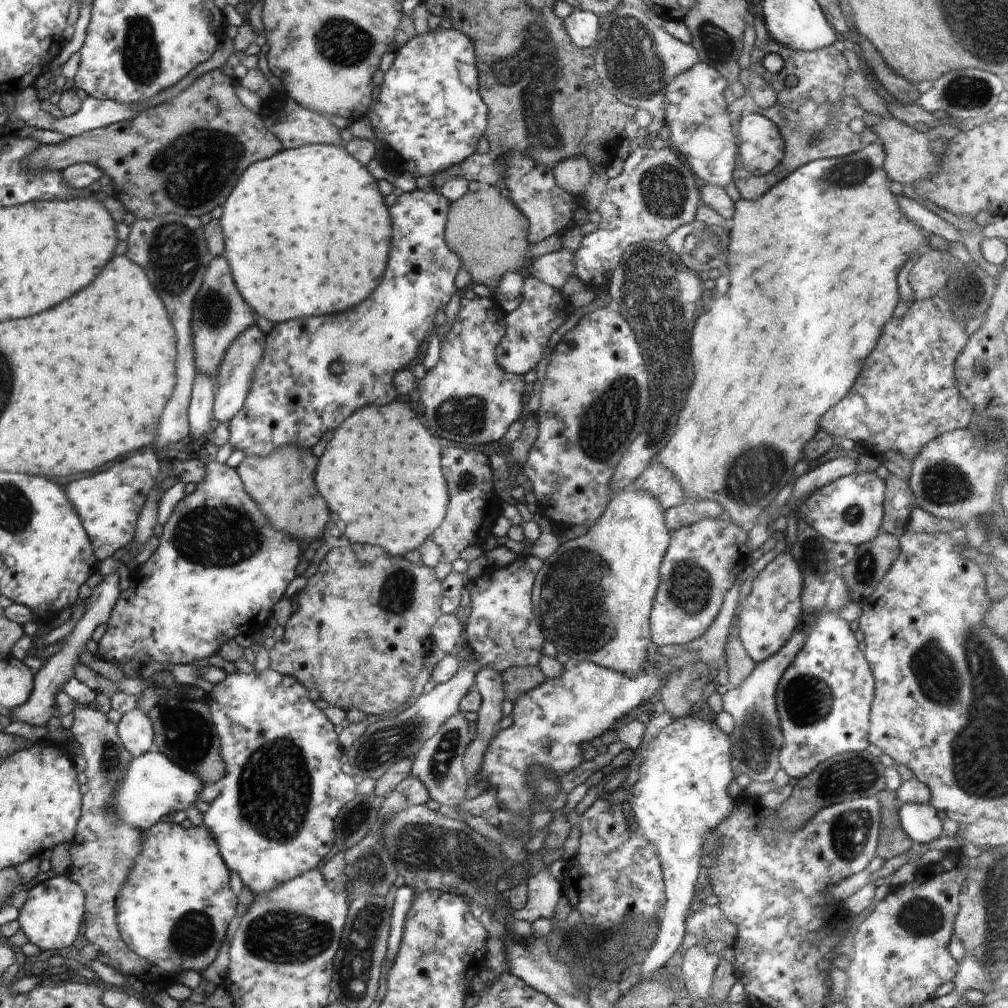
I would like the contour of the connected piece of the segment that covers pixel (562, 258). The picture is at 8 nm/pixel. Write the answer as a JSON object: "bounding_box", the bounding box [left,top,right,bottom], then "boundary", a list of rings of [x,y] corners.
{"bounding_box":[528,248,576,292],"boundary":[[[567,248],[533,258],[528,266],[531,276],[559,292],[572,276],[576,277],[574,274],[574,252]]]}

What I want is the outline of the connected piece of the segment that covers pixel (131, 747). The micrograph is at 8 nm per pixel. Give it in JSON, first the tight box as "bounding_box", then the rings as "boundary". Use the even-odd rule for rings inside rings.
{"bounding_box":[116,709,154,757],"boundary":[[[134,709],[123,714],[116,728],[124,748],[133,757],[146,754],[154,744],[154,728],[142,710]]]}

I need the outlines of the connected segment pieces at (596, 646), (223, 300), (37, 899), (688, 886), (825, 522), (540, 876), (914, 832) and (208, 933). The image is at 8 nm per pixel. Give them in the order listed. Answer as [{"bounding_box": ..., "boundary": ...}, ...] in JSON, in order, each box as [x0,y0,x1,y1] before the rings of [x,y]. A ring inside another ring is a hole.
[{"bounding_box":[532,488,670,678],"boundary":[[[626,488],[608,501],[606,510],[584,536],[558,546],[535,576],[532,589],[534,616],[547,642],[576,661],[590,661],[634,678],[649,662],[648,618],[660,584],[659,568],[670,544],[662,505],[648,492]]]},{"bounding_box":[192,257,255,376],"boundary":[[[213,257],[206,268],[204,282],[198,296],[194,298],[194,312],[192,312],[192,336],[194,336],[194,356],[196,356],[197,372],[204,372],[215,376],[218,366],[230,348],[233,340],[254,325],[255,314],[248,303],[238,294],[238,288],[232,282],[231,272],[224,258]]]},{"bounding_box":[18,871,84,951],"boundary":[[[61,871],[52,878],[30,888],[24,906],[19,910],[18,924],[29,942],[38,946],[41,951],[60,950],[70,946],[80,930],[84,916],[84,890],[80,890],[77,881],[73,881],[66,871]]]},{"bounding_box":[629,713,735,988],"boundary":[[[688,713],[662,728],[658,736],[648,742],[642,756],[637,756],[634,766],[639,769],[638,780],[633,785],[633,791],[629,796],[630,808],[633,808],[634,820],[638,823],[637,832],[656,848],[658,860],[662,866],[666,904],[659,917],[655,942],[647,950],[640,964],[636,966],[636,972],[632,976],[634,984],[631,988],[638,986],[644,980],[652,980],[654,972],[658,972],[662,966],[670,965],[670,959],[681,948],[682,939],[686,934],[685,920],[692,912],[690,905],[696,895],[695,888],[702,866],[700,864],[702,846],[712,830],[734,810],[732,808],[734,799],[728,794],[728,786],[735,778],[730,767],[733,758],[731,746],[730,737],[724,734],[716,723],[701,720],[695,713]]]},{"bounding_box":[789,471,886,546],"boundary":[[[862,471],[846,475],[824,488],[813,492],[798,510],[789,509],[796,517],[804,516],[806,522],[824,539],[832,542],[848,542],[854,546],[873,542],[882,534],[886,482],[875,471]]]},{"bounding_box":[513,868,562,923],"boundary":[[[546,868],[528,878],[527,888],[527,903],[519,911],[513,911],[514,919],[529,923],[538,918],[551,920],[562,895],[561,883]]]},{"bounding_box":[898,802,942,844],"boundary":[[[929,802],[901,803],[898,816],[900,816],[900,826],[914,844],[927,844],[939,838],[942,833],[942,820]]]},{"bounding_box":[119,821,239,979],"boundary":[[[158,821],[145,829],[146,842],[138,856],[129,882],[119,899],[119,927],[121,940],[129,945],[142,960],[156,966],[163,979],[187,970],[202,972],[214,959],[226,936],[228,924],[237,914],[239,901],[230,887],[229,868],[218,845],[204,826],[183,828],[174,822]]]}]

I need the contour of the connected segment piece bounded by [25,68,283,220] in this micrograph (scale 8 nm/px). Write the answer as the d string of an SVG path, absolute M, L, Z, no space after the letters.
M221 68L206 72L175 98L158 106L143 108L129 121L112 123L104 128L67 137L60 144L41 145L25 161L26 168L62 172L73 164L93 164L110 176L114 189L126 196L126 200L120 202L136 219L150 220L166 213L196 218L208 214L216 206L224 204L246 168L283 149L282 142L266 128L262 116L240 102L236 96L236 83Z

